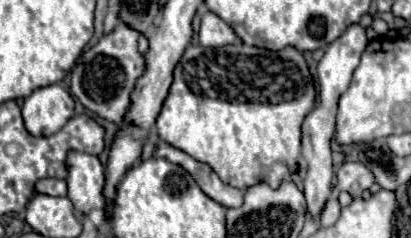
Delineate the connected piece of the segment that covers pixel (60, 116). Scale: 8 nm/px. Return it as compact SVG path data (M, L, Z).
M61 84L37 88L23 102L25 128L33 136L49 136L67 124L73 110L73 96Z

